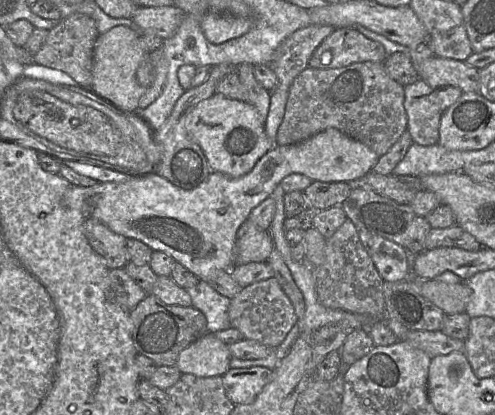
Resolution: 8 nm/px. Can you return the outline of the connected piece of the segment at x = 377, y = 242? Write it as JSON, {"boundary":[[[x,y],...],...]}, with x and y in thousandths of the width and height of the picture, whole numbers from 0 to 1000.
{"boundary":[[[721,554],[727,583],[778,680],[828,672],[828,614],[812,593],[754,564]]]}

